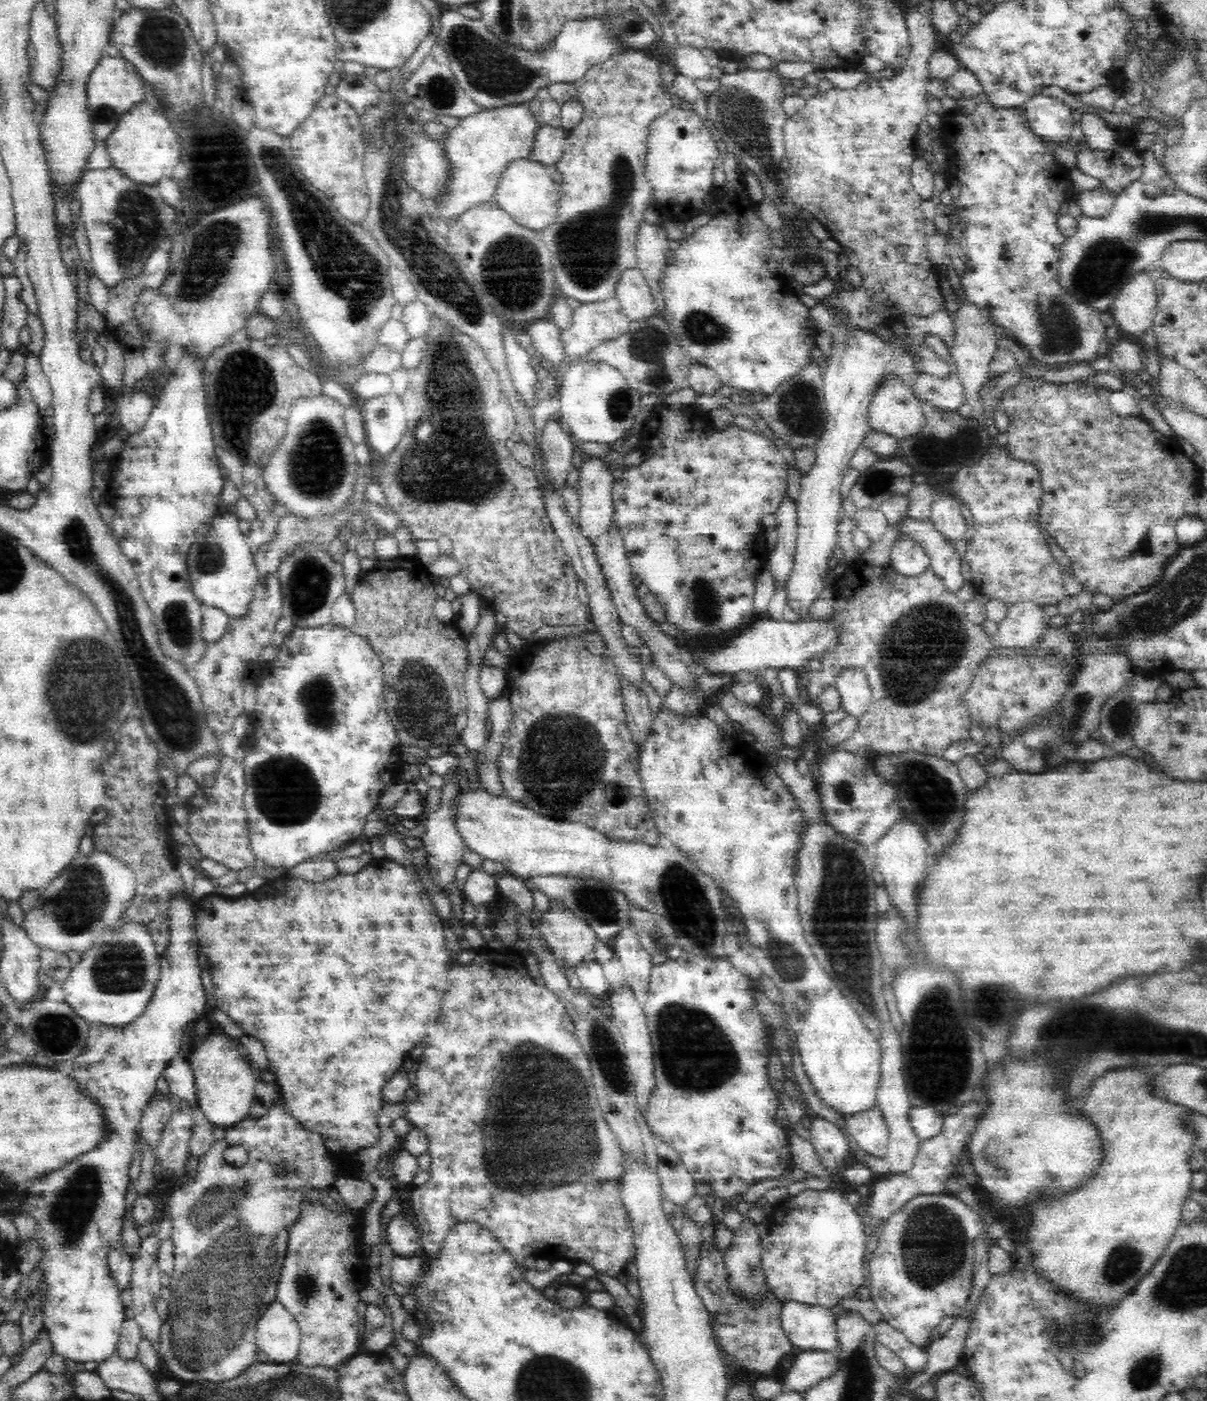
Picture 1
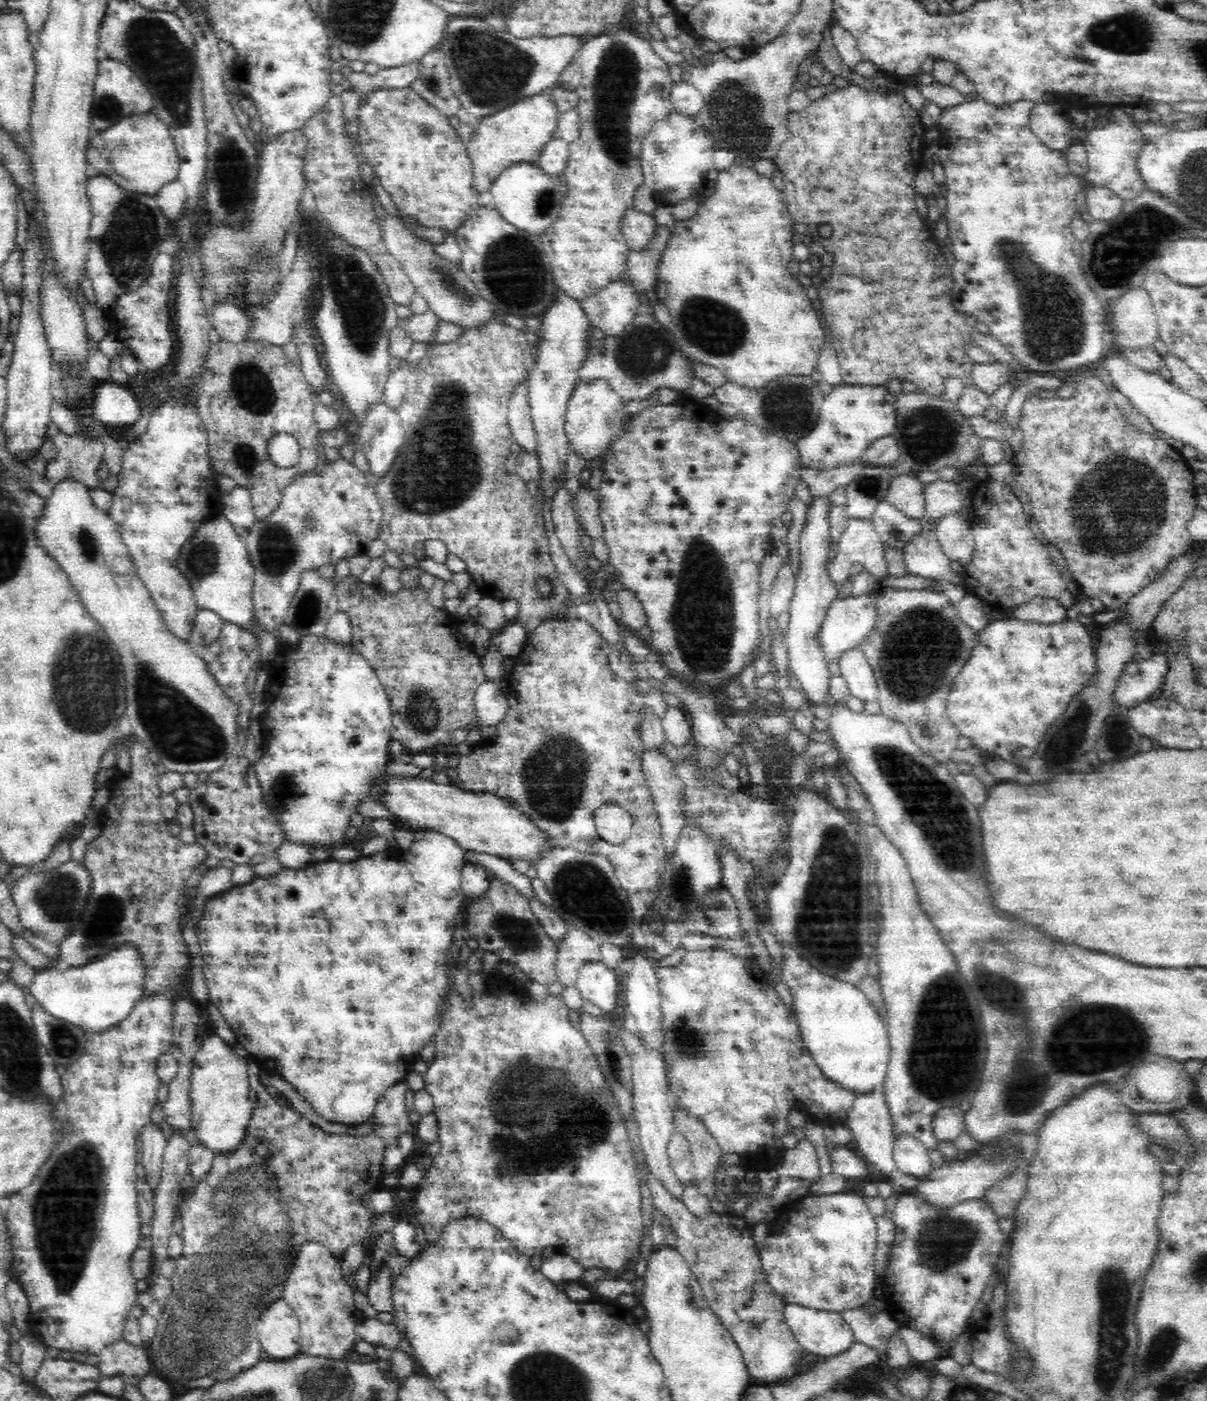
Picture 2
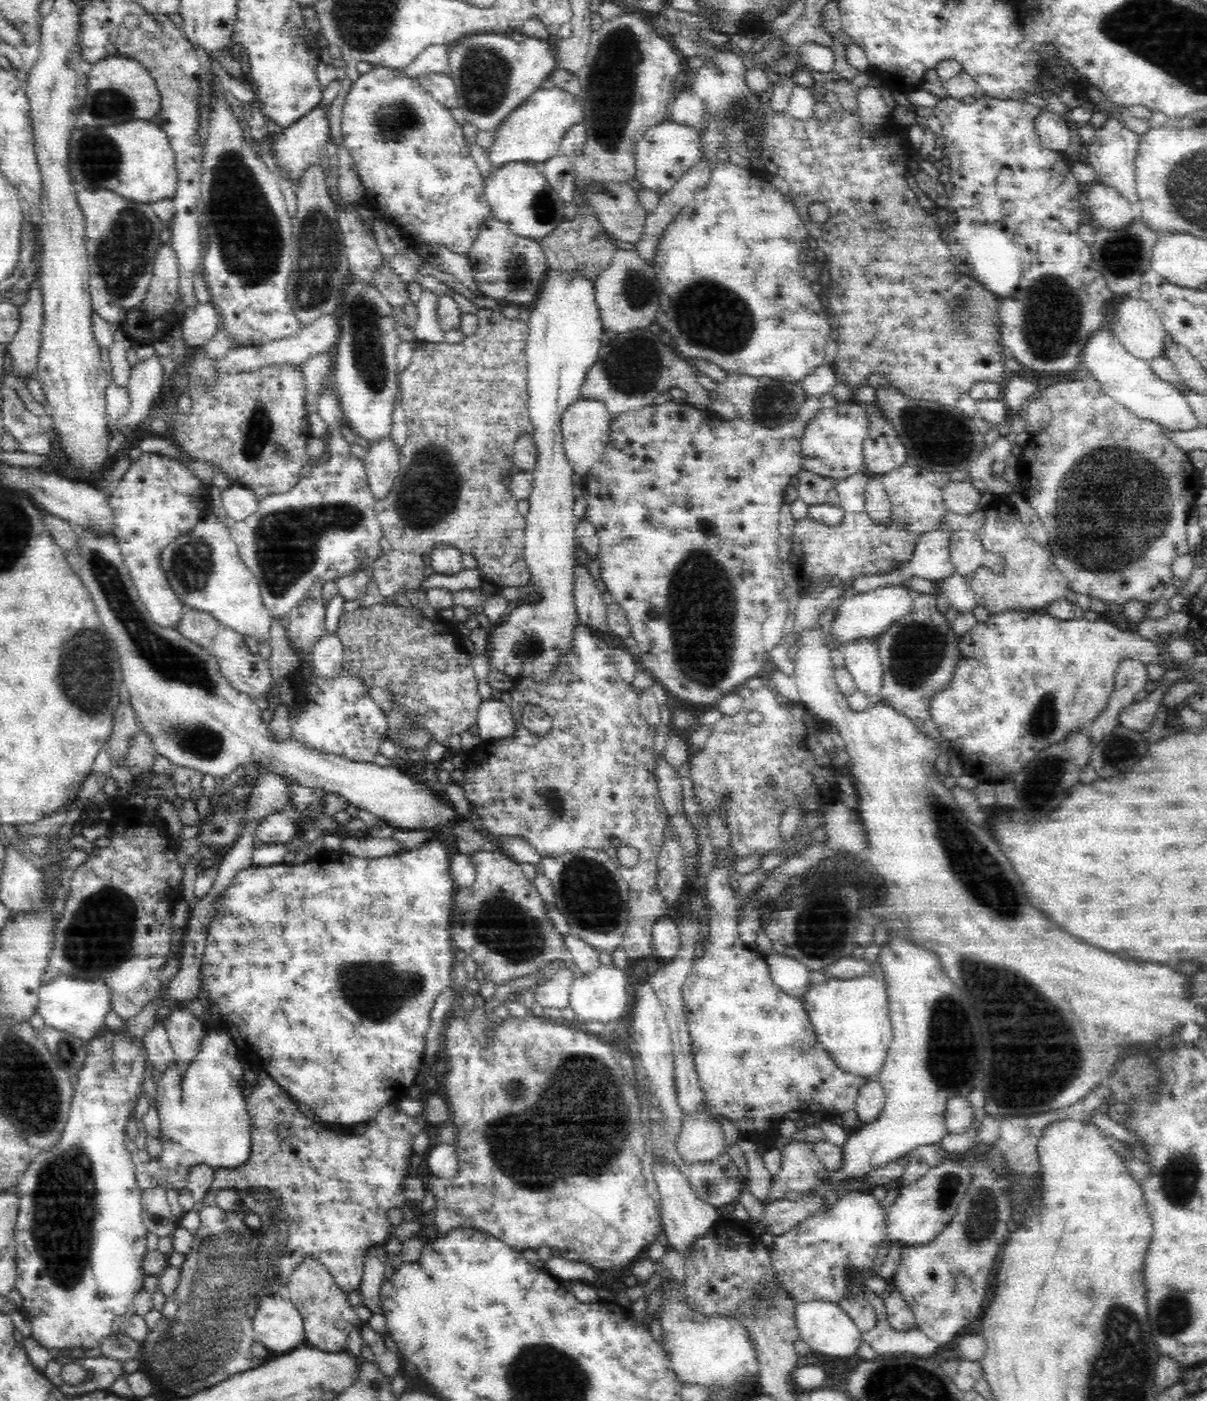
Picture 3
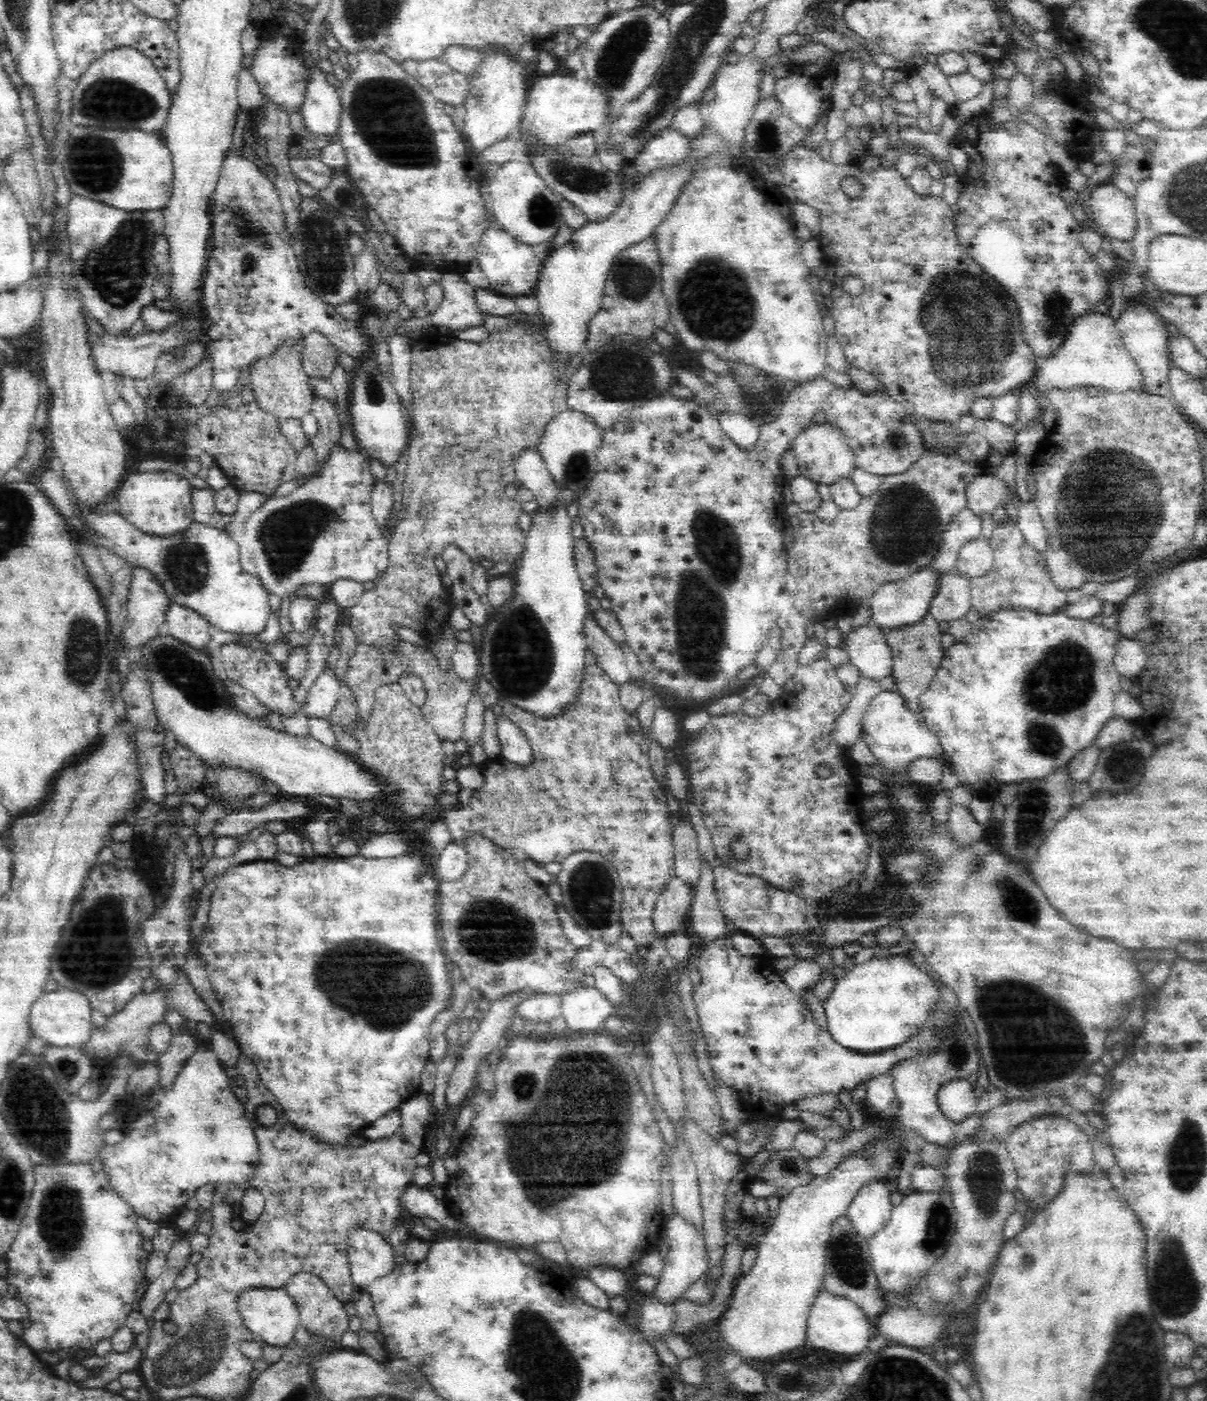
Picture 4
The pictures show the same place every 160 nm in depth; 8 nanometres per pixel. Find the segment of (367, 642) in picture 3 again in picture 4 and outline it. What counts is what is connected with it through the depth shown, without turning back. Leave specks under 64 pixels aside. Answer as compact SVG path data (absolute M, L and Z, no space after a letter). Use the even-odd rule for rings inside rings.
M357 644L346 677L357 696L361 712L370 712L375 703L375 689L381 684L397 682L396 676L398 663L394 663L394 656L378 655L370 647ZM406 645L406 652L410 655L409 662L413 664L415 671L421 674L429 688L429 698L421 707L425 719L430 723L436 735L442 740L458 742L464 738L464 717L466 716L466 705L470 702L473 688L468 683L458 681L450 669L448 672L442 672L437 668L435 657L426 649L414 649L412 645Z

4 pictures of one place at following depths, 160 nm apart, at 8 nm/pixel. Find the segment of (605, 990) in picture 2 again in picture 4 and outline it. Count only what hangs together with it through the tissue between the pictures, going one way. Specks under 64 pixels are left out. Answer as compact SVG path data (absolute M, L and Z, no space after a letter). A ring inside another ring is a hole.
M590 986L562 996L559 1010L568 1030L583 1033L604 1030L605 1020L617 1011L599 989Z

